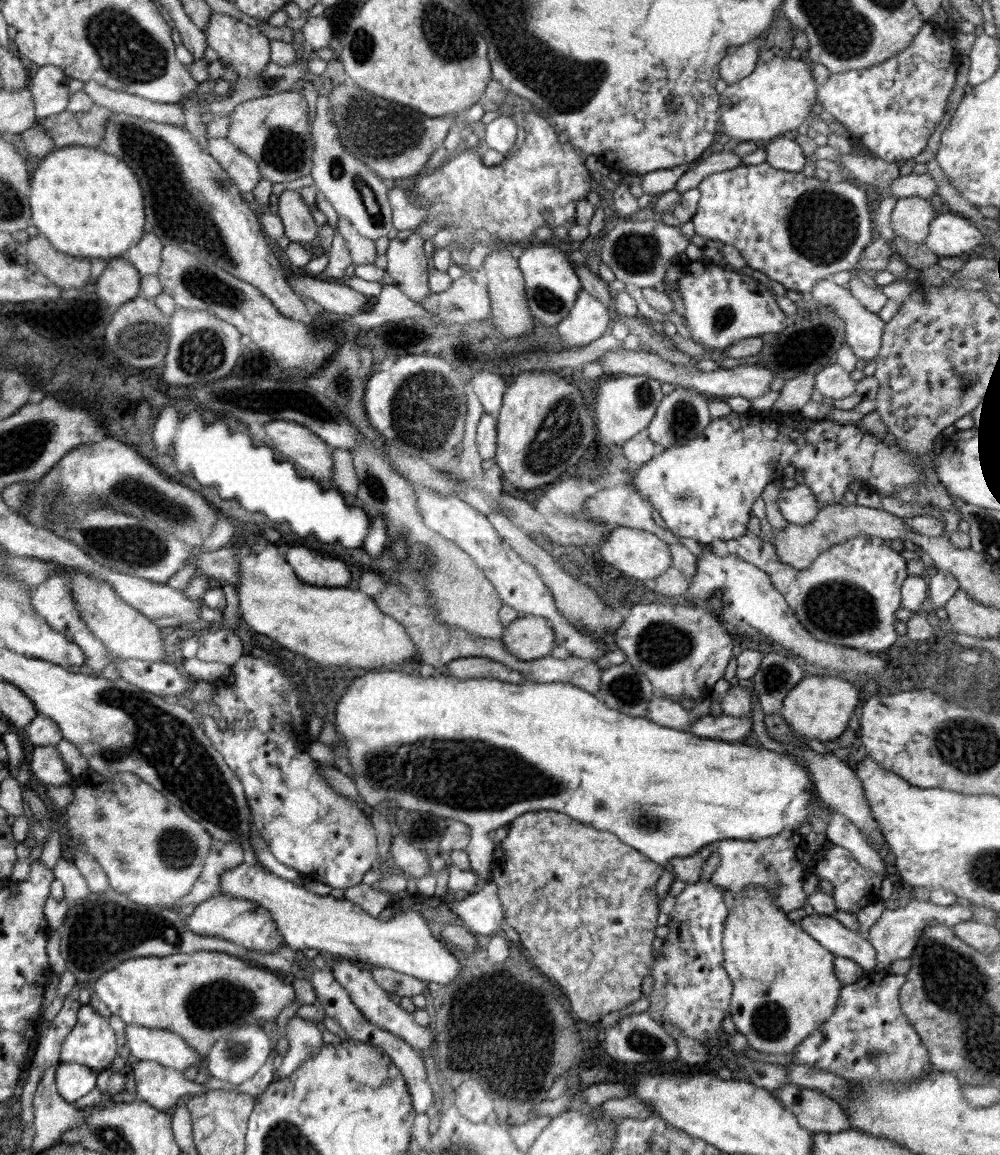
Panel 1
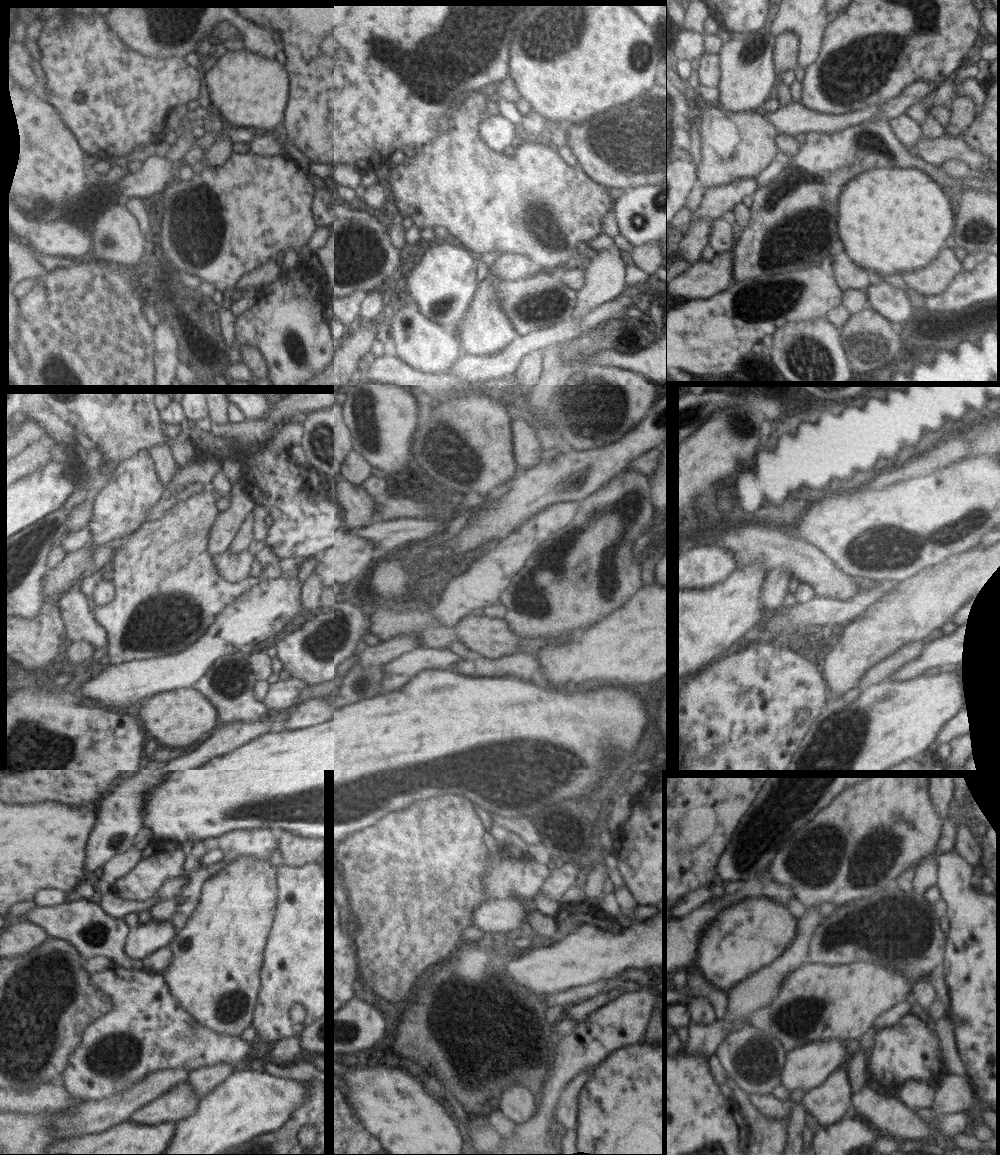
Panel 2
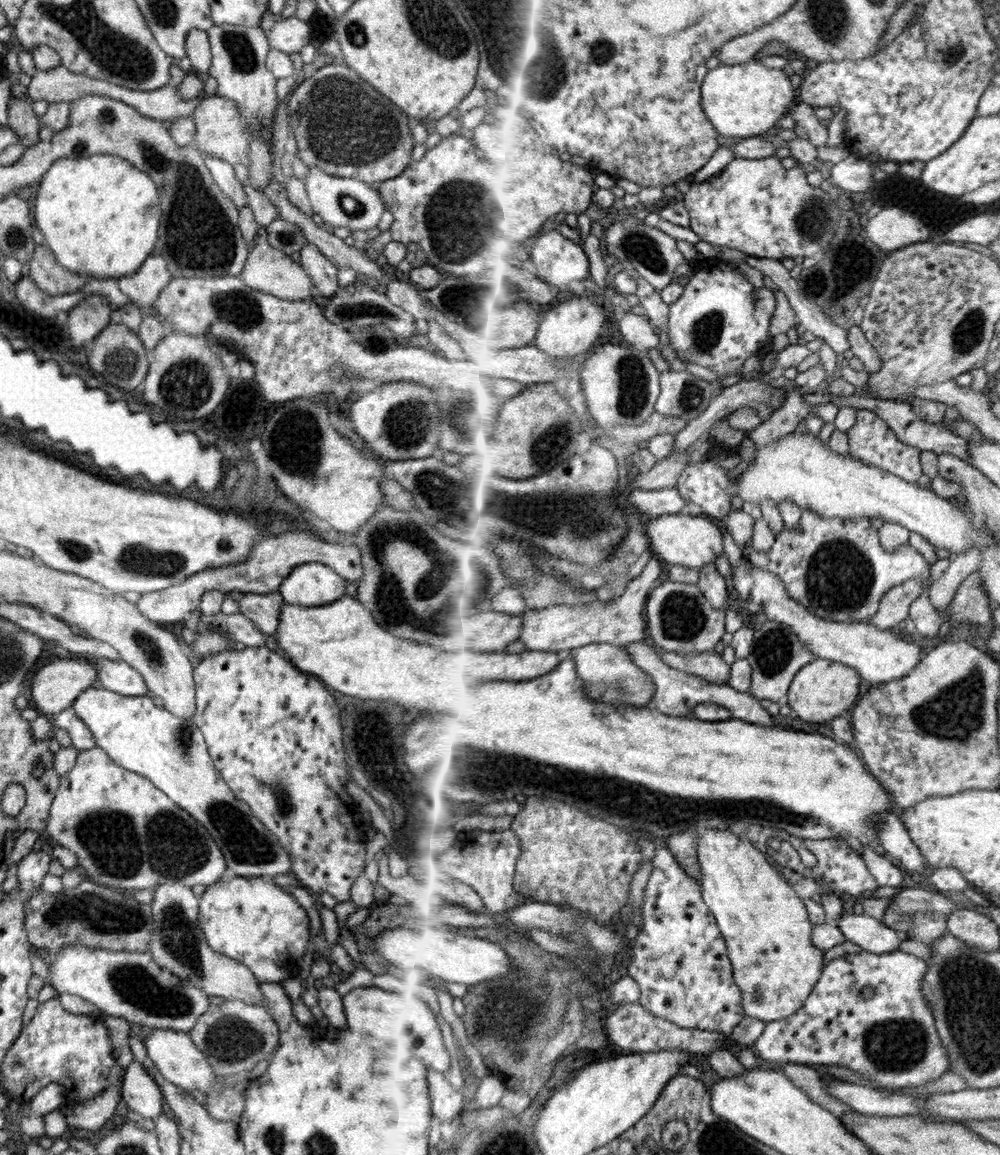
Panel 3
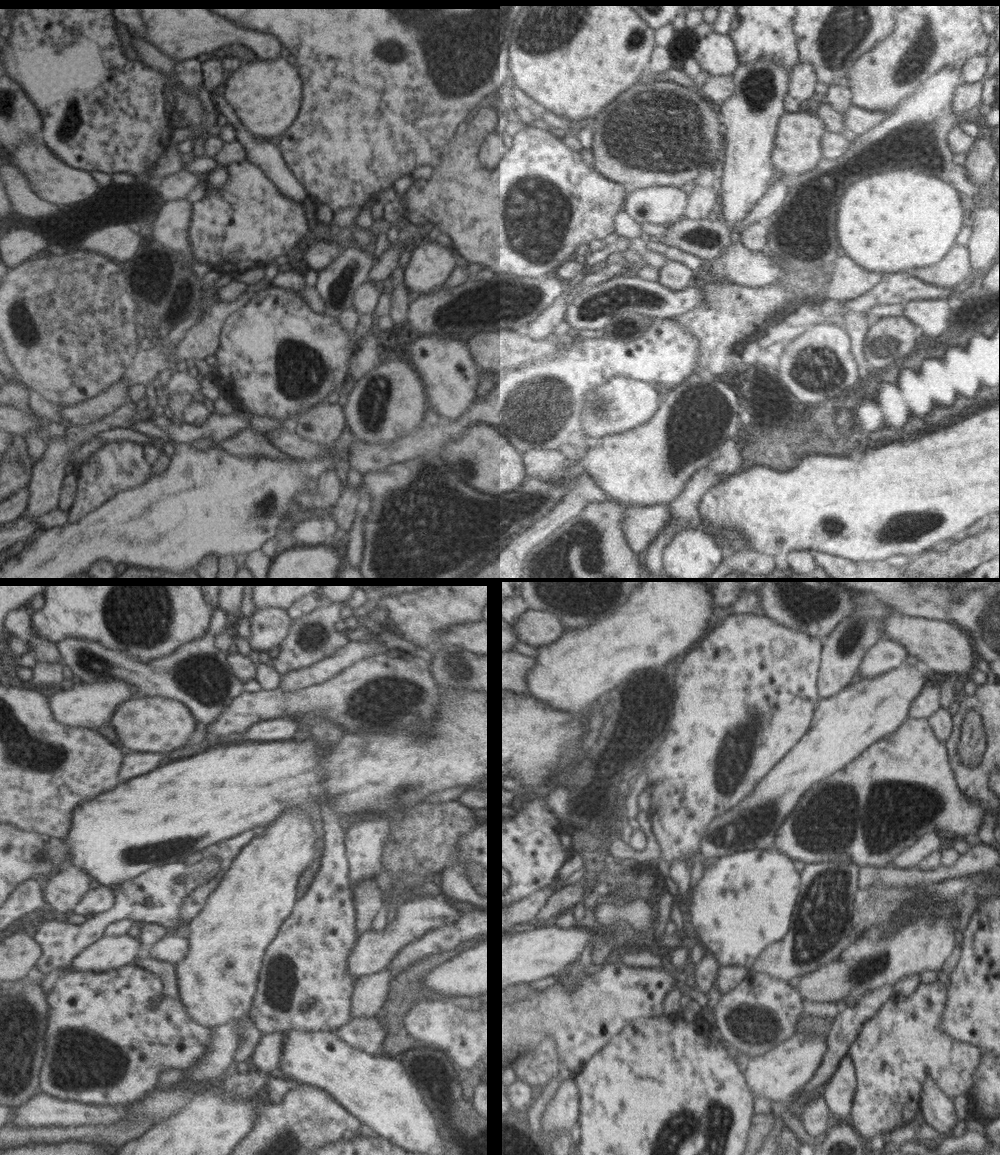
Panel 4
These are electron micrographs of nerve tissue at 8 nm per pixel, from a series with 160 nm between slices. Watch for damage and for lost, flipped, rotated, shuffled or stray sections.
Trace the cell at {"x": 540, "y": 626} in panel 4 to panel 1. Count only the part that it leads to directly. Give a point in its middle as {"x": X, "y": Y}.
{"x": 530, "y": 638}

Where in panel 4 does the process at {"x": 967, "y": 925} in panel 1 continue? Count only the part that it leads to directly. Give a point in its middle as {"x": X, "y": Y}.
{"x": 14, "y": 955}

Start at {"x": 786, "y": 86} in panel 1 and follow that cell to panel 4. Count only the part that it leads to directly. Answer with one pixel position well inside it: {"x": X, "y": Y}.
{"x": 267, "y": 96}

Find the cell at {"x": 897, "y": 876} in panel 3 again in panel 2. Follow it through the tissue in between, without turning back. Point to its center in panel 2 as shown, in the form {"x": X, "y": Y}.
{"x": 119, "y": 866}

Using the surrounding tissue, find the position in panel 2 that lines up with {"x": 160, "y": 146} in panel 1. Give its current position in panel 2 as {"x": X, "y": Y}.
{"x": 827, "y": 162}

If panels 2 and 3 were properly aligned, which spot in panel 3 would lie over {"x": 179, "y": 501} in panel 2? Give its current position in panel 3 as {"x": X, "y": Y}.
{"x": 833, "y": 455}

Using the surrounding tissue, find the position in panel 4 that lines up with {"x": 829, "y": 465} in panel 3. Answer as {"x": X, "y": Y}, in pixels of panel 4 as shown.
{"x": 163, "y": 505}

